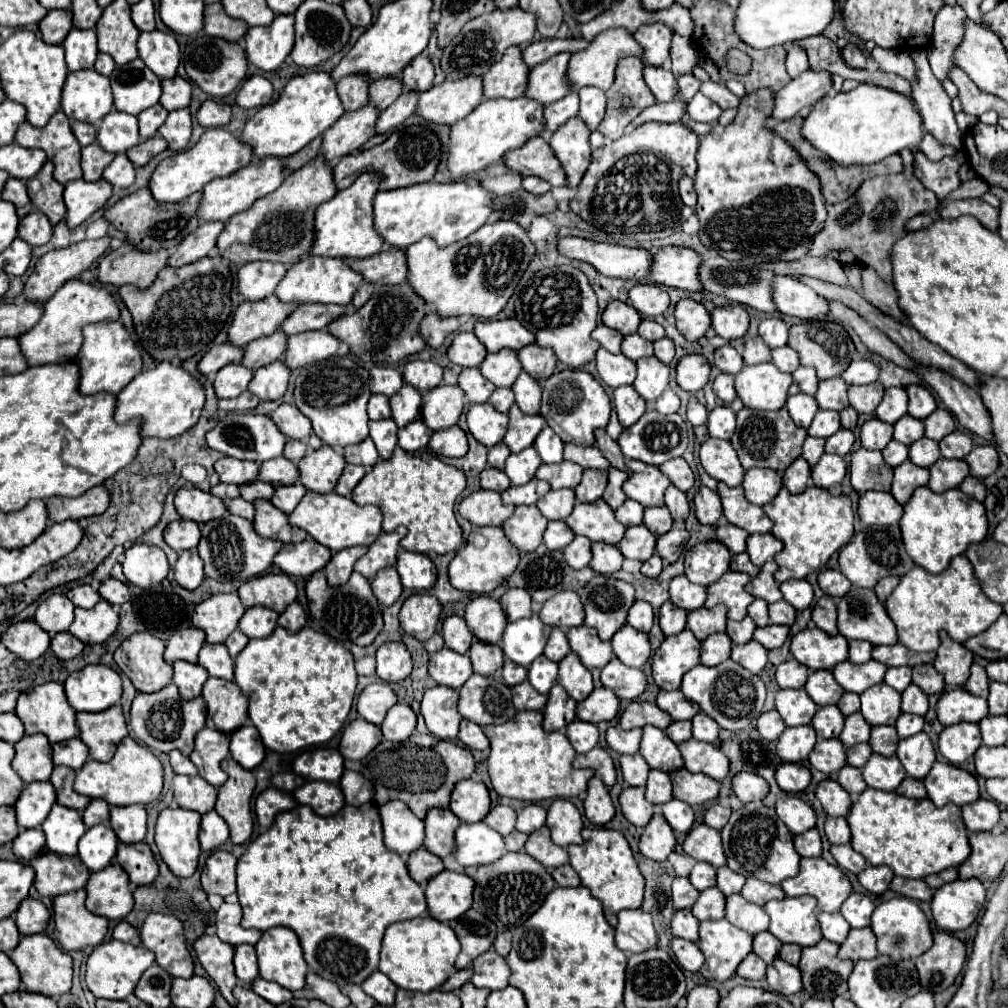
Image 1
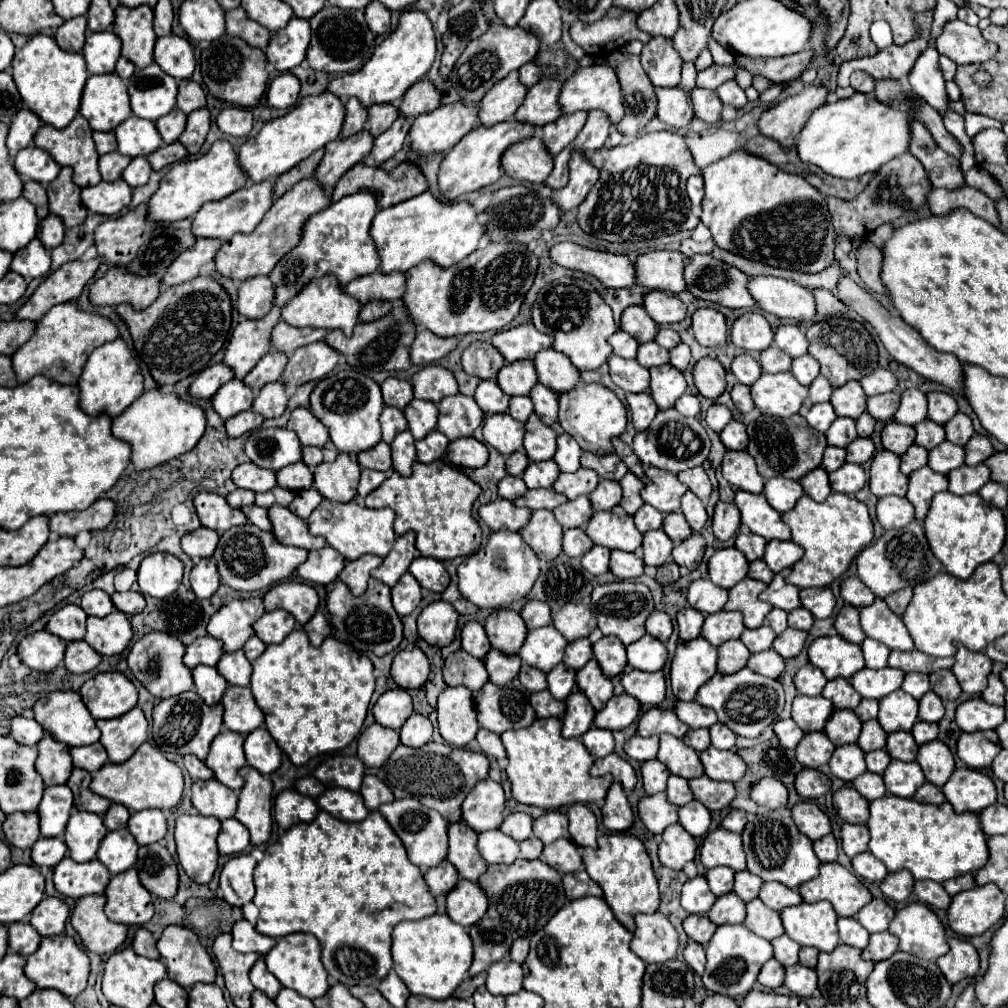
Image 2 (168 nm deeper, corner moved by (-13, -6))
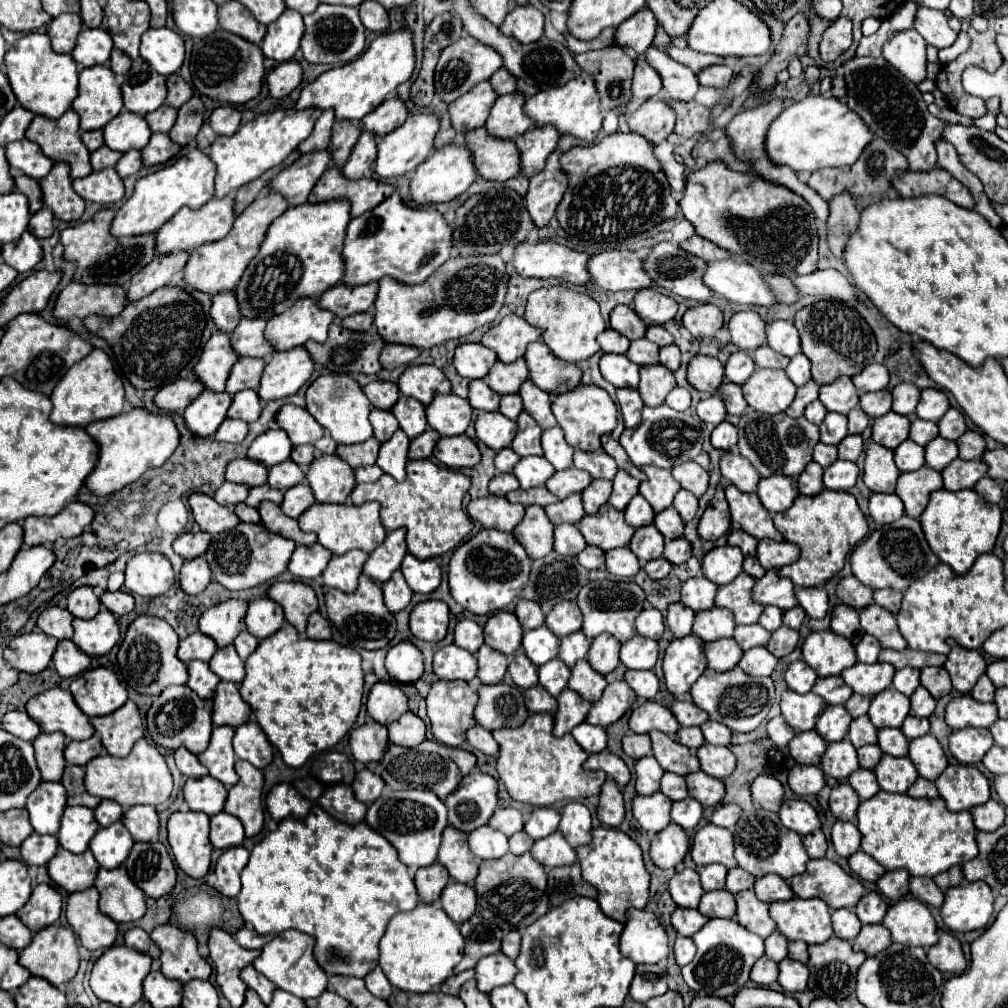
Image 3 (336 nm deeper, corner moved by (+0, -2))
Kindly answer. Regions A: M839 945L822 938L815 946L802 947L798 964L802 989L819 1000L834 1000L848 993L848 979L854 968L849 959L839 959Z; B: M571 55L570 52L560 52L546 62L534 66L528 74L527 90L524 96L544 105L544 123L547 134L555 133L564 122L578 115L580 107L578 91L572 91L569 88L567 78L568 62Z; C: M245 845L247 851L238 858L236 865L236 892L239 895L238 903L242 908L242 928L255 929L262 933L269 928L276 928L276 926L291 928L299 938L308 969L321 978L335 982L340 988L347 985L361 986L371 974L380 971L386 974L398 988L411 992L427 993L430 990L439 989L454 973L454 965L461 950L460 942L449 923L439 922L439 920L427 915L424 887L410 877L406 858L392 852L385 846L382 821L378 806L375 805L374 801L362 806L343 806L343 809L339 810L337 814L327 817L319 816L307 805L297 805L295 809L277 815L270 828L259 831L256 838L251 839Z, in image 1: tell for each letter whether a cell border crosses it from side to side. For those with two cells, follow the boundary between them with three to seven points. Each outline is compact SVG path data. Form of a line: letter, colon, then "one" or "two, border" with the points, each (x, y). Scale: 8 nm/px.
A: one
B: two, border (572, 91), (558, 99), (544, 105)
C: two, border (426, 914), (393, 921), (384, 930), (379, 950), (378, 970)

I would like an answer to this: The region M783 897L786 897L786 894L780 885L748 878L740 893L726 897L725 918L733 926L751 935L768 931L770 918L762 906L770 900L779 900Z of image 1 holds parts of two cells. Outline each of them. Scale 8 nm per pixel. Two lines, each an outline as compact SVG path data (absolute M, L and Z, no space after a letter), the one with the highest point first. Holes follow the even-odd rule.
M756 878L746 879L740 893L744 900L761 907L770 900L786 897L780 885L767 884L767 882L762 882Z
M741 893L730 894L726 897L725 918L733 926L751 935L768 931L770 926L767 912L761 906L744 900Z

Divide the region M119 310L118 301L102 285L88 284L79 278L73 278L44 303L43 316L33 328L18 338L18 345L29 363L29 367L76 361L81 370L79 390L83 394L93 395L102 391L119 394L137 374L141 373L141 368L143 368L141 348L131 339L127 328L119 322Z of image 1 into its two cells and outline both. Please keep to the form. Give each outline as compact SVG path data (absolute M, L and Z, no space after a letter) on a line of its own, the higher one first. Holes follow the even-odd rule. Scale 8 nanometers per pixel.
M73 278L44 303L43 316L33 328L18 338L18 345L29 367L74 362L84 342L83 327L86 324L118 320L119 310L118 301L102 285Z
M119 319L86 324L82 335L84 342L76 358L76 364L81 370L79 382L81 393L93 395L96 392L107 391L119 394L137 374L141 373L143 368L141 348L131 339L127 328L119 322Z

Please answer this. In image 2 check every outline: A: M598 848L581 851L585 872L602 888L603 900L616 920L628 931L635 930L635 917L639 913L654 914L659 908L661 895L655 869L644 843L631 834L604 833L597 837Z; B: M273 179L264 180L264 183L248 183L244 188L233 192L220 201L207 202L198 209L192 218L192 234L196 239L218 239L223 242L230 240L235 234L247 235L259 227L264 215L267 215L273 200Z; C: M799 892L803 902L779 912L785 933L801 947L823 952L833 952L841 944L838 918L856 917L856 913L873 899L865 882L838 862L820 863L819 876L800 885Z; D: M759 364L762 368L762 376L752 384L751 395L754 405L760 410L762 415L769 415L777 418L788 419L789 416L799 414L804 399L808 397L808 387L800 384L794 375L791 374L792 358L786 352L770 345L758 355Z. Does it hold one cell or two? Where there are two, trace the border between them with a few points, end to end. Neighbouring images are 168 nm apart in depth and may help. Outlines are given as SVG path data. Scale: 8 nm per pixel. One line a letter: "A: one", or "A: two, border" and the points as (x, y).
A: one
B: one
C: two, border (803, 901), (826, 900), (838, 917)
D: two, border (790, 371), (776, 373), (763, 372)

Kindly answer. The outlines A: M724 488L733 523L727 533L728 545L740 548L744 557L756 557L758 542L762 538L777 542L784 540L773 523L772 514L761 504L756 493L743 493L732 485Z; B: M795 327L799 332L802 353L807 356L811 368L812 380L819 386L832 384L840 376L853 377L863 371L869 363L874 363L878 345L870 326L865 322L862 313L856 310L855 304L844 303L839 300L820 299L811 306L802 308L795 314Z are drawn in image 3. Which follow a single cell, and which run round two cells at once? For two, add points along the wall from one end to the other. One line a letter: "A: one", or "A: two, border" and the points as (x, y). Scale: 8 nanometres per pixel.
A: two, border (733, 526), (737, 525), (759, 539)
B: one

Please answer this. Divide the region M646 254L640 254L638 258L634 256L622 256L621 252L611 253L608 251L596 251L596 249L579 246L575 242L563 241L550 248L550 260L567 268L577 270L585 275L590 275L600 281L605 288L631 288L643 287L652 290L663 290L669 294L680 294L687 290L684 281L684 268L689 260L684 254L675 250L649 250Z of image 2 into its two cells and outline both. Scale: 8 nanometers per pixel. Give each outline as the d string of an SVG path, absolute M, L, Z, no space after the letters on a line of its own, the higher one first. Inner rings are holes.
M563 241L552 246L549 252L554 264L597 278L605 288L637 287L633 258L622 256L622 251L596 251L575 242Z
M649 250L633 258L637 287L680 294L687 290L684 268L689 260L675 250Z

